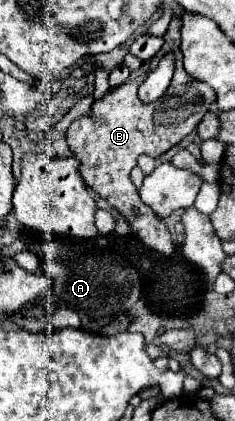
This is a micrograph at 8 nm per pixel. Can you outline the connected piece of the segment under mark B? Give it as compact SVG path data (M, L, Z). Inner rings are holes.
M174 18L168 26L168 32L164 34L164 46L158 50L158 54L154 58L150 58L146 62L146 72L152 72L166 54L174 56L176 68L174 68L174 78L168 88L168 92L174 92L174 94L166 94L166 96L158 98L156 102L144 104L136 96L136 90L144 80L144 76L140 76L136 80L130 80L130 82L114 88L104 98L96 100L92 104L90 114L76 118L66 132L68 146L74 152L74 158L80 160L80 174L82 174L84 182L100 198L104 198L114 210L118 210L124 216L124 220L130 224L132 234L144 246L148 246L150 250L156 250L164 256L170 256L174 252L170 230L140 200L138 190L130 182L130 170L136 166L138 156L148 154L148 156L156 158L156 156L164 154L168 148L172 148L174 144L178 144L184 136L194 132L198 122L204 118L204 114L216 100L216 94L210 86L192 80L184 72L182 54L180 54L178 46L180 46L180 20ZM132 210L138 210L140 214L134 216Z

